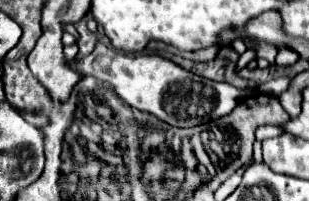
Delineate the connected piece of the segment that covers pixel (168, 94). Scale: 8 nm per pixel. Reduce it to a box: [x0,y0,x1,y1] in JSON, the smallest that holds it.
[71,42,255,128]

